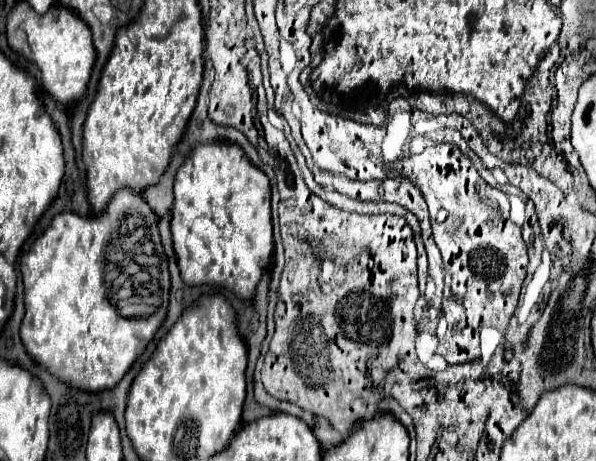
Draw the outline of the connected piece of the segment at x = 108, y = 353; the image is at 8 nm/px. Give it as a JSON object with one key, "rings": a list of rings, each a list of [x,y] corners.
{"rings":[[[125,189],[113,195],[113,203],[109,203],[109,211],[105,211],[105,215],[101,217],[81,217],[71,211],[63,211],[55,215],[51,225],[45,229],[45,233],[37,237],[31,249],[21,257],[19,269],[21,269],[23,285],[25,285],[25,315],[21,321],[21,341],[25,345],[25,351],[59,381],[71,387],[77,387],[81,391],[105,391],[105,389],[115,387],[123,379],[123,375],[129,371],[133,361],[143,353],[143,349],[153,339],[157,329],[161,327],[167,315],[167,305],[169,305],[169,269],[167,269],[167,257],[161,245],[161,239],[159,239],[157,223],[159,223],[159,217],[151,211],[145,199],[139,193]]]}

